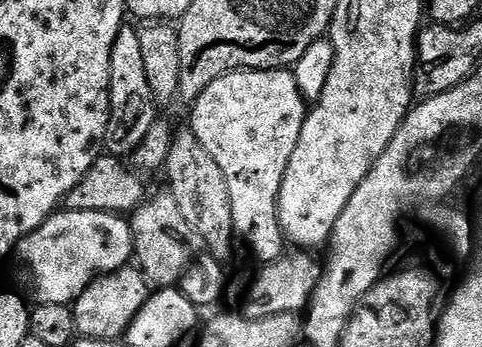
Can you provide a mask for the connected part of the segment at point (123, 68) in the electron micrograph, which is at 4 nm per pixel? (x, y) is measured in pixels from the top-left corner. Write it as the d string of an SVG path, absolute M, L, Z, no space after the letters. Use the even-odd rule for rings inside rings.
M122 25L119 36L111 48L111 88L109 89L109 123L103 143L104 149L112 157L128 159L139 148L143 136L151 124L159 117L159 106L147 84L147 71L143 64L143 51L139 45L138 27Z

